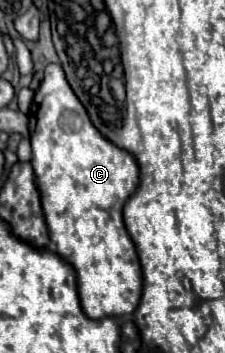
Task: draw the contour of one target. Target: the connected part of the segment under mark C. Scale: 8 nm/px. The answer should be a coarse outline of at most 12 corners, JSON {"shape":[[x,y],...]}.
{"shape":[[59,64],[29,110],[55,252],[87,318],[129,316],[135,158],[89,122]]}

